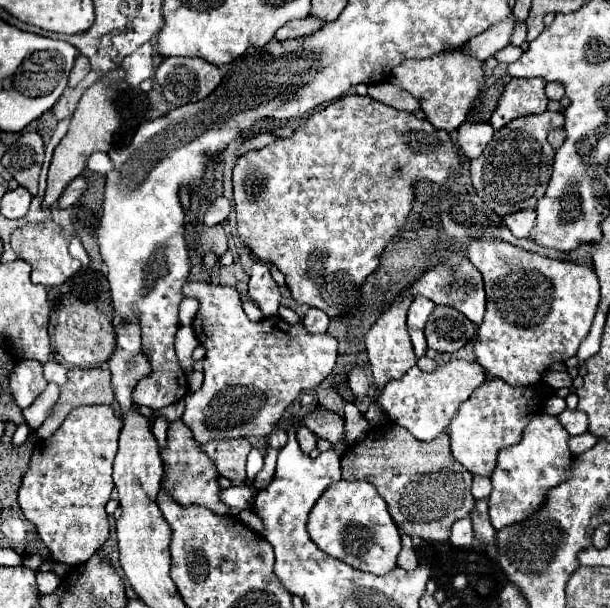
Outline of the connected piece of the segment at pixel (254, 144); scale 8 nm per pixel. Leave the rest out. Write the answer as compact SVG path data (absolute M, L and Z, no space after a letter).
M265 132L265 134L257 134L257 136L253 136L251 140L247 140L243 146L241 146L241 150L239 150L239 156L243 156L245 152L249 152L249 150L259 150L259 148L263 148L263 146L269 146L271 142L275 142L277 140L277 136L275 134L271 134L271 132Z

